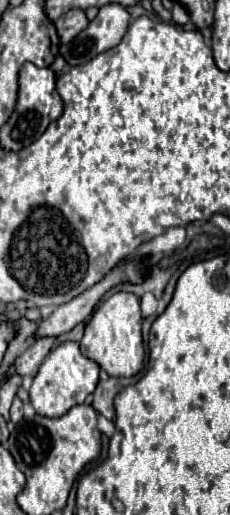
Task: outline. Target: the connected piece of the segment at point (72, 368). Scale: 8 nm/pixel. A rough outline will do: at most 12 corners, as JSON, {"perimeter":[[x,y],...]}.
{"perimeter":[[79,343],[55,347],[29,389],[39,415],[61,417],[91,395],[99,365]]}

